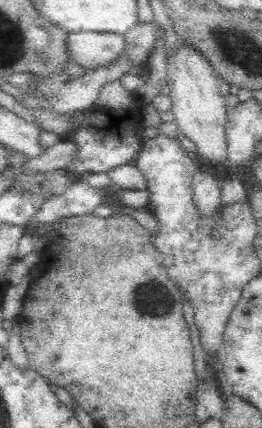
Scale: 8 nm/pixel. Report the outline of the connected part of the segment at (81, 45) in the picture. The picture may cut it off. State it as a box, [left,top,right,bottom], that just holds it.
[65,31,125,69]

